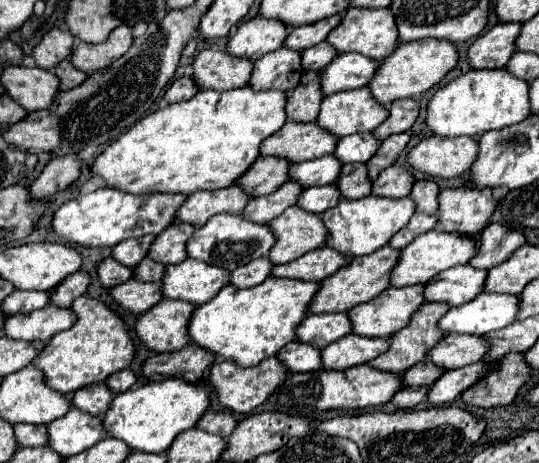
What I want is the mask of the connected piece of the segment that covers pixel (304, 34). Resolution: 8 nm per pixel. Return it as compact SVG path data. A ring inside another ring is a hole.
M330 16L330 18L318 20L318 22L308 24L308 26L292 28L288 38L284 40L284 46L290 50L298 50L298 52L302 52L304 48L316 46L318 42L326 40L330 28L334 28L334 24L338 24L338 20L340 20L340 16Z

